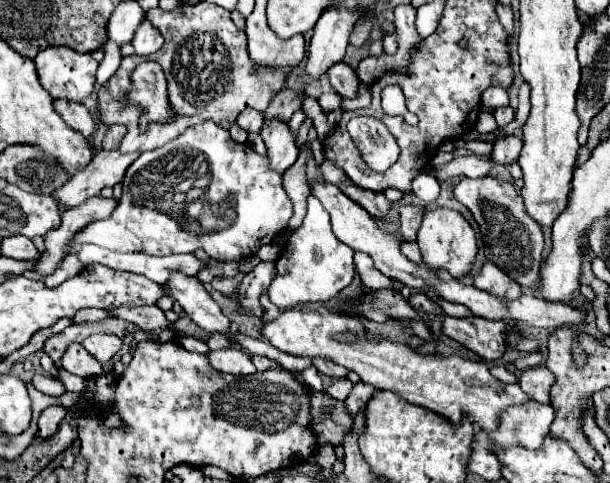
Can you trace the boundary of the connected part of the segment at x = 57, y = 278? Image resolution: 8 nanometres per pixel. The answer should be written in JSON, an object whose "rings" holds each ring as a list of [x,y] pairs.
{"rings":[[[65,256],[63,264],[59,264],[59,268],[55,268],[55,272],[45,278],[45,284],[47,286],[59,286],[63,280],[77,276],[81,270],[83,270],[83,264],[79,262],[77,256]]]}

